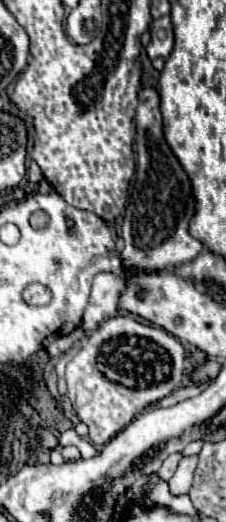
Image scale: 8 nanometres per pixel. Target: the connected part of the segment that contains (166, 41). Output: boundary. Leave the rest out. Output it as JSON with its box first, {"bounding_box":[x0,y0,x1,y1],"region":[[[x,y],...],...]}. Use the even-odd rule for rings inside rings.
{"bounding_box":[145,17,173,59],"region":[[[169,17],[155,19],[151,23],[151,41],[145,47],[147,57],[149,59],[157,59],[157,57],[167,59],[169,53],[171,53],[171,49],[173,49],[173,27],[171,27],[171,19]]]}

